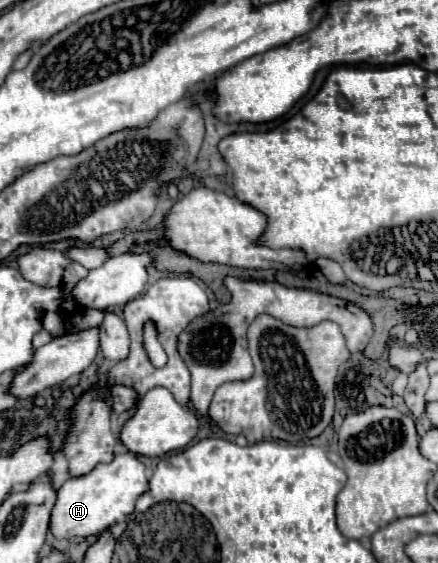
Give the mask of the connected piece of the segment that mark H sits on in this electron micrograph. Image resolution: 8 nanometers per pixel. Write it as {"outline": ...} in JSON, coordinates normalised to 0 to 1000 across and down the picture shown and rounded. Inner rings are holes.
{"outline":[[[274,805],[251,822],[219,826],[205,840],[187,847],[164,847],[132,869],[132,886],[114,922],[119,950],[128,957],[160,957],[169,950],[228,950],[260,929],[283,925],[301,911],[311,886],[338,869],[342,865],[333,829],[315,819],[306,805]]]}

